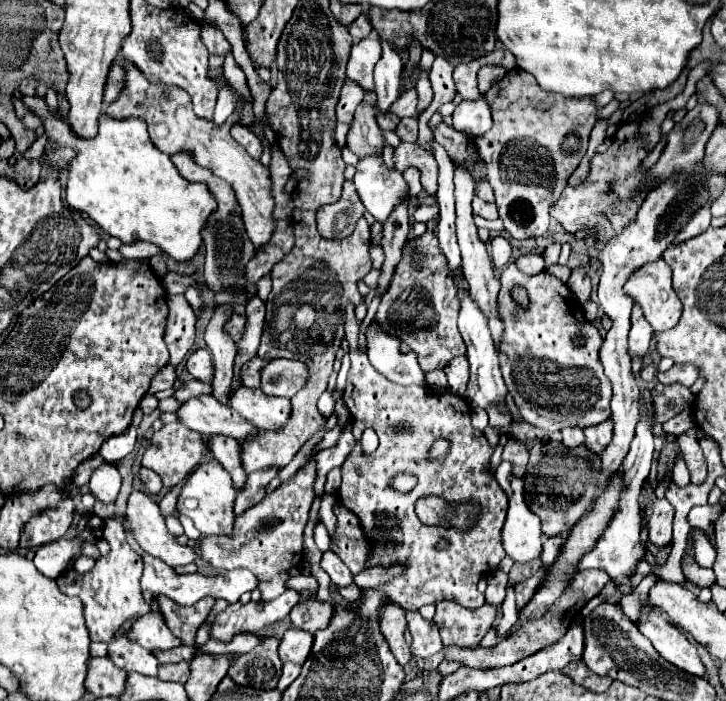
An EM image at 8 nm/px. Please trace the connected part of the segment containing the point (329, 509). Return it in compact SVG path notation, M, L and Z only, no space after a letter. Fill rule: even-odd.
M325 494L319 510L321 522L325 525L330 535L330 548L333 543L333 534L336 529L337 519L333 513L333 507L336 502L336 497L332 494Z

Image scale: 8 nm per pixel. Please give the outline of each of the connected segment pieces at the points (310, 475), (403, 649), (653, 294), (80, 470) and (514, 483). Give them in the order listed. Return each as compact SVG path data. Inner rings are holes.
M308 461L298 473L282 483L274 493L268 493L262 503L250 507L246 513L238 515L234 521L234 535L210 535L198 543L200 557L208 561L212 567L220 571L228 569L250 569L260 585L262 601L270 601L286 591L288 569L300 565L302 561L302 535L308 523L308 513L314 501L314 485L316 479L316 461Z
M394 603L384 605L382 607L380 627L382 627L382 633L384 633L384 637L386 637L388 645L390 645L396 661L406 665L410 661L410 647L404 641L404 631L406 631L406 615L404 615L404 611Z
M664 259L644 265L624 287L628 295L642 307L644 317L654 331L668 331L678 323L682 303L672 289L672 271Z
M98 454L82 462L75 471L74 484L78 487L88 484L92 473L103 463L105 463L104 459Z
M502 463L494 475L500 483L500 487L506 491L508 495L508 515L502 527L502 547L506 551L506 555L514 561L514 563L528 563L540 557L542 553L542 531L540 531L540 519L526 507L524 503L524 483L522 479L516 479L512 473L512 465L510 463Z

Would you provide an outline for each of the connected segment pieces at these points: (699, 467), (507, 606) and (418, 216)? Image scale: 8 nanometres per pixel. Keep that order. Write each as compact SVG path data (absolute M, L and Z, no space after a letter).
M694 429L682 433L678 437L678 445L684 453L684 461L686 461L686 467L690 471L690 481L694 485L700 485L706 481L706 475L708 475L708 467L706 467L706 459L702 455L702 449L698 445L698 441L694 439Z
M510 587L506 591L506 599L502 603L502 619L500 623L496 625L496 635L498 637L504 637L518 621L518 613L516 613L516 601L514 601L514 589Z
M434 203L434 205L420 205L420 207L414 211L414 219L428 223L430 219L438 217L438 211L440 211L440 209L436 207L436 203Z

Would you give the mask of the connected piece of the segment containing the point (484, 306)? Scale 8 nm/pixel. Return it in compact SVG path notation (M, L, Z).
M454 165L454 197L456 197L456 233L458 233L458 245L462 251L462 269L464 269L464 277L470 283L470 295L472 299L478 303L478 307L482 309L482 313L488 317L488 327L490 333L496 341L496 345L500 345L500 337L504 331L504 323L498 317L496 311L496 303L498 303L498 291L500 291L500 281L494 277L492 271L492 259L486 251L486 245L480 241L478 237L478 227L474 225L472 219L472 197L474 197L474 177L468 169Z

